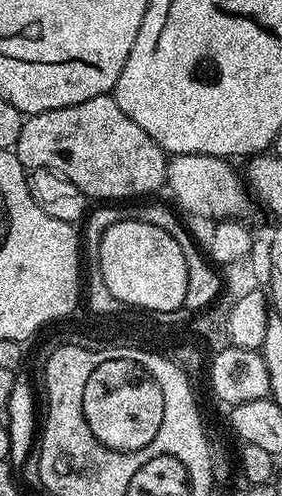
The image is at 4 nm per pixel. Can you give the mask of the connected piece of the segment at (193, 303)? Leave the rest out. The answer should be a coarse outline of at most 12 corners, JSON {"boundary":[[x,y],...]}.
{"boundary":[[105,203],[84,218],[83,249],[97,252],[120,221],[171,235],[187,263],[184,308],[202,311],[223,293],[223,277],[165,205]]}

